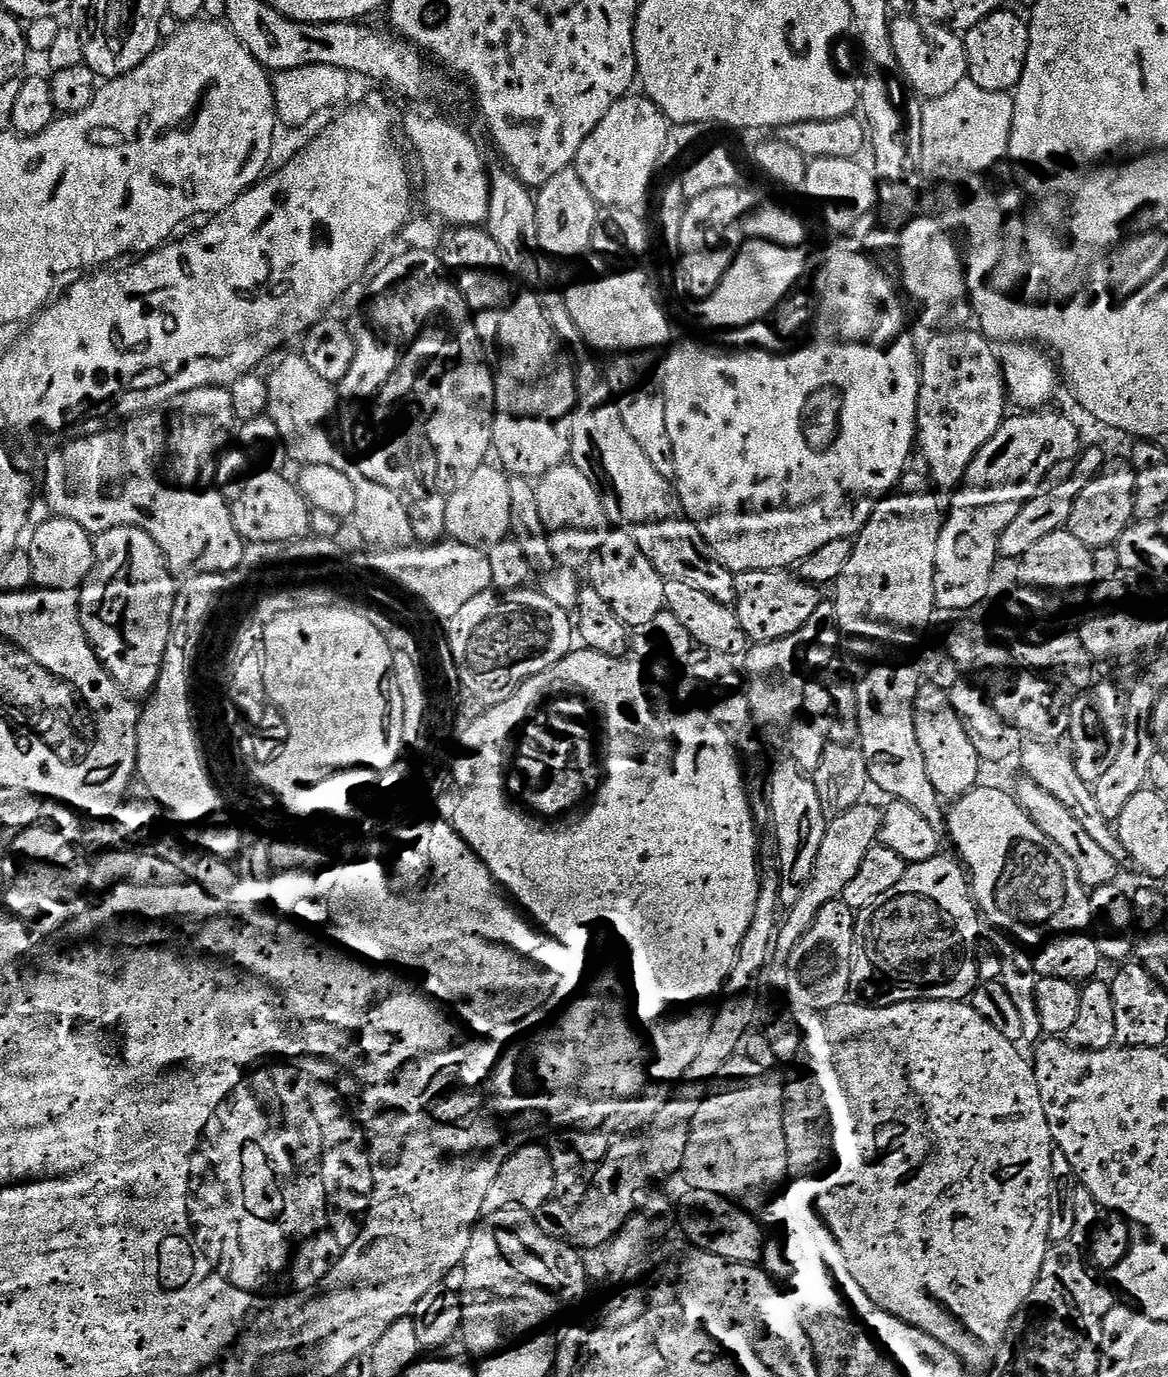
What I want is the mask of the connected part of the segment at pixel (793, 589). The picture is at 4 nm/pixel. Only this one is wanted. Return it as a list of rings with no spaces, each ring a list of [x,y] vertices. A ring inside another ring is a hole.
[[[786,568],[774,570],[750,570],[736,573],[735,609],[738,622],[742,622],[742,630],[746,630],[752,644],[774,642],[778,638],[786,638],[813,616],[814,610],[822,602],[821,589],[808,580],[803,580],[795,571]]]

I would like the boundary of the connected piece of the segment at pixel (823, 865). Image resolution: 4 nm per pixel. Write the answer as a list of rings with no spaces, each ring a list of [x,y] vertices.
[[[869,802],[856,804],[848,811],[837,813],[828,823],[828,828],[818,852],[817,861],[810,882],[800,892],[798,902],[787,909],[786,919],[780,930],[779,947],[795,949],[800,939],[814,926],[818,912],[826,902],[843,897],[846,886],[858,874],[858,866],[862,866],[862,859],[875,847],[879,839],[879,832],[883,824],[883,811]]]

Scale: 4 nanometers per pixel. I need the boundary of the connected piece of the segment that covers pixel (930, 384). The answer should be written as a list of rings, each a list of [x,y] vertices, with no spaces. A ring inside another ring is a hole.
[[[971,330],[937,331],[935,335],[931,337],[933,340],[930,341],[925,348],[923,345],[922,355],[920,357],[920,393],[918,394],[918,410],[916,411],[918,444],[921,449],[924,447],[924,460],[928,463],[926,472],[937,489],[948,488],[947,490],[952,490],[959,485],[960,481],[964,479],[964,475],[970,466],[970,462],[974,462],[978,450],[982,450],[982,446],[986,446],[986,442],[990,442],[990,438],[994,438],[994,434],[998,434],[1002,422],[1010,412],[1008,388],[1004,384],[1004,369],[1000,366],[1000,358],[997,349],[992,349],[995,348],[993,341],[989,340],[983,332],[979,330],[973,330],[973,332],[970,331]]]

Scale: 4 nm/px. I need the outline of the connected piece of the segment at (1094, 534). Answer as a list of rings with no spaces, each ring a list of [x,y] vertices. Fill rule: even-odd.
[[[1127,459],[1120,460],[1117,464],[1109,463],[1078,494],[1074,502],[1074,510],[1068,519],[1067,531],[1078,538],[1090,549],[1100,547],[1110,547],[1115,545],[1116,539],[1126,530],[1134,520],[1134,494],[1136,493],[1136,472],[1132,469],[1131,463]]]

